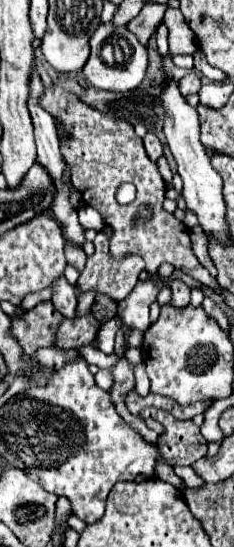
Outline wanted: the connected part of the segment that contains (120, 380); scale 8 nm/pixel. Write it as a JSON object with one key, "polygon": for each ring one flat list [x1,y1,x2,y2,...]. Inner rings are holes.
{"polygon":[[120,359,118,365,112,369,112,375,114,375,114,385,112,385,112,389,110,389,108,393,110,393,110,397,112,397,112,403,114,403,116,411,118,411,118,415,120,415,134,431,138,431,146,441,156,443,158,433,152,431,152,429,148,429,146,423,144,423,140,417,134,417,134,415,126,409,126,405,124,405,126,393,132,391,132,387,134,387,134,365,132,365,128,359]]}

